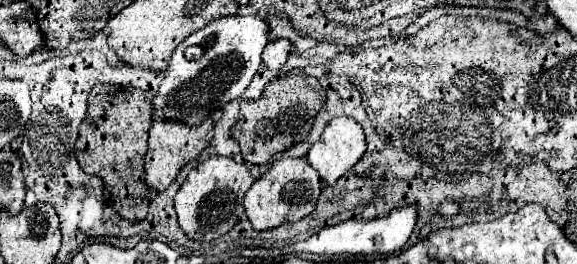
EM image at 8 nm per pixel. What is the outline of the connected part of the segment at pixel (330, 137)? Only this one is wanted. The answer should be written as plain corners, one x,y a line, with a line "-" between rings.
336,117
322,137
310,147
308,163
320,173
322,181
334,185
366,153
362,127
350,117

